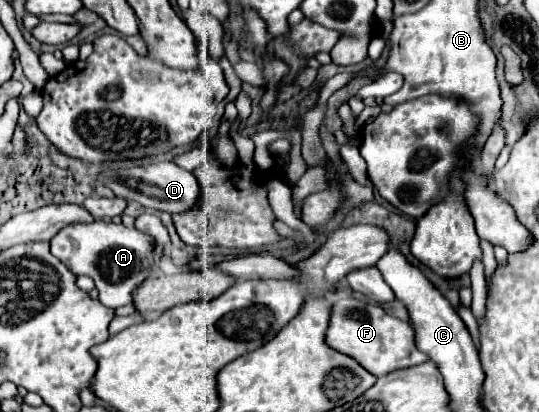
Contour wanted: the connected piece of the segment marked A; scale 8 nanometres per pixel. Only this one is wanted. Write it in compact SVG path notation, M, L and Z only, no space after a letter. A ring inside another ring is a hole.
M104 220L64 226L58 236L50 240L50 252L60 258L60 262L74 276L88 274L102 294L102 304L112 310L130 304L132 292L138 288L138 284L158 270L158 256L152 252L148 236L142 236L142 232L138 232L136 228L126 228L122 224Z

